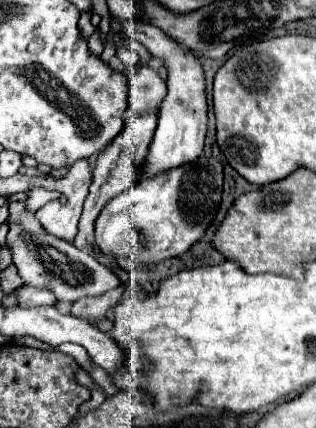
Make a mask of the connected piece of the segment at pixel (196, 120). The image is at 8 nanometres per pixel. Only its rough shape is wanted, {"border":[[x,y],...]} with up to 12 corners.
{"border":[[119,21],[167,65],[141,179],[193,163],[207,133],[197,57],[145,21]]}

